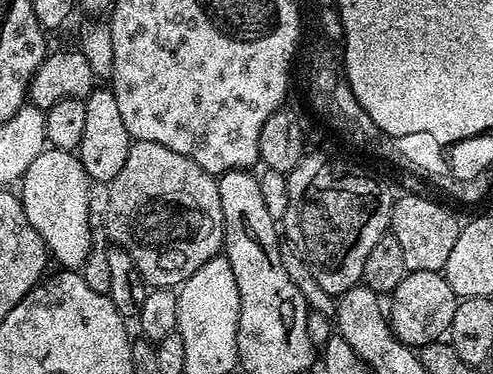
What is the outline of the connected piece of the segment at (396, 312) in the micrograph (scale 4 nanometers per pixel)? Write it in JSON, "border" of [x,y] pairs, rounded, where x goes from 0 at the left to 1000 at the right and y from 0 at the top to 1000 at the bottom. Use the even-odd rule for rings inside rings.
{"border":[[[830,725],[789,799],[785,840],[795,893],[815,925],[838,933],[888,912],[913,882],[929,807],[897,727]]]}

